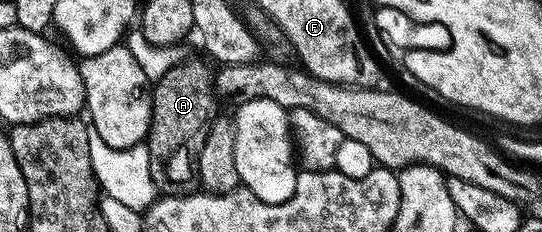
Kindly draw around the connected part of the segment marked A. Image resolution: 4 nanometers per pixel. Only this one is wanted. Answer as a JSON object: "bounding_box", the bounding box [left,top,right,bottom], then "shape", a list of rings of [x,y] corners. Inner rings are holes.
{"bounding_box":[146,58,217,196],"shape":[[[184,58],[151,85],[152,121],[146,137],[150,174],[157,189],[169,196],[197,191],[196,159],[206,142],[212,121],[217,119],[217,97],[211,86],[213,73],[200,60]]]}

